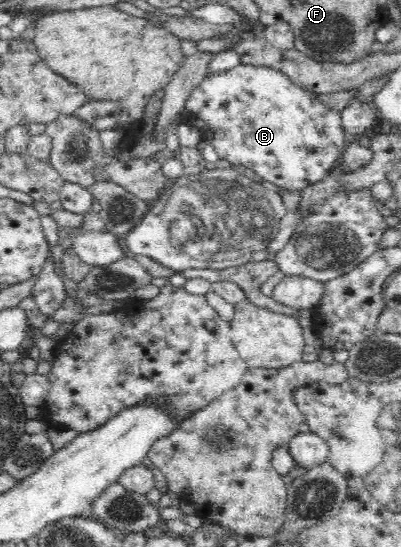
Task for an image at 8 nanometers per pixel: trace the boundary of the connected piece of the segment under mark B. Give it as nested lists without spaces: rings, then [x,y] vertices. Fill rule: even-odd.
[[[239,63],[233,68],[208,74],[199,84],[196,84],[191,89],[187,100],[184,102],[184,109],[183,112],[180,112],[179,119],[182,122],[199,128],[199,131],[203,132],[203,141],[211,143],[211,146],[216,150],[220,159],[228,160],[233,166],[243,165],[253,169],[259,176],[263,177],[264,180],[279,187],[286,188],[287,190],[302,191],[309,186],[313,186],[313,184],[319,182],[319,180],[325,179],[333,166],[335,166],[337,158],[342,156],[347,146],[344,140],[345,132],[340,113],[333,110],[330,106],[325,106],[325,103],[320,101],[315,93],[312,93],[301,85],[295,84],[283,71],[275,70],[273,67],[258,67],[252,64],[244,65]]]

